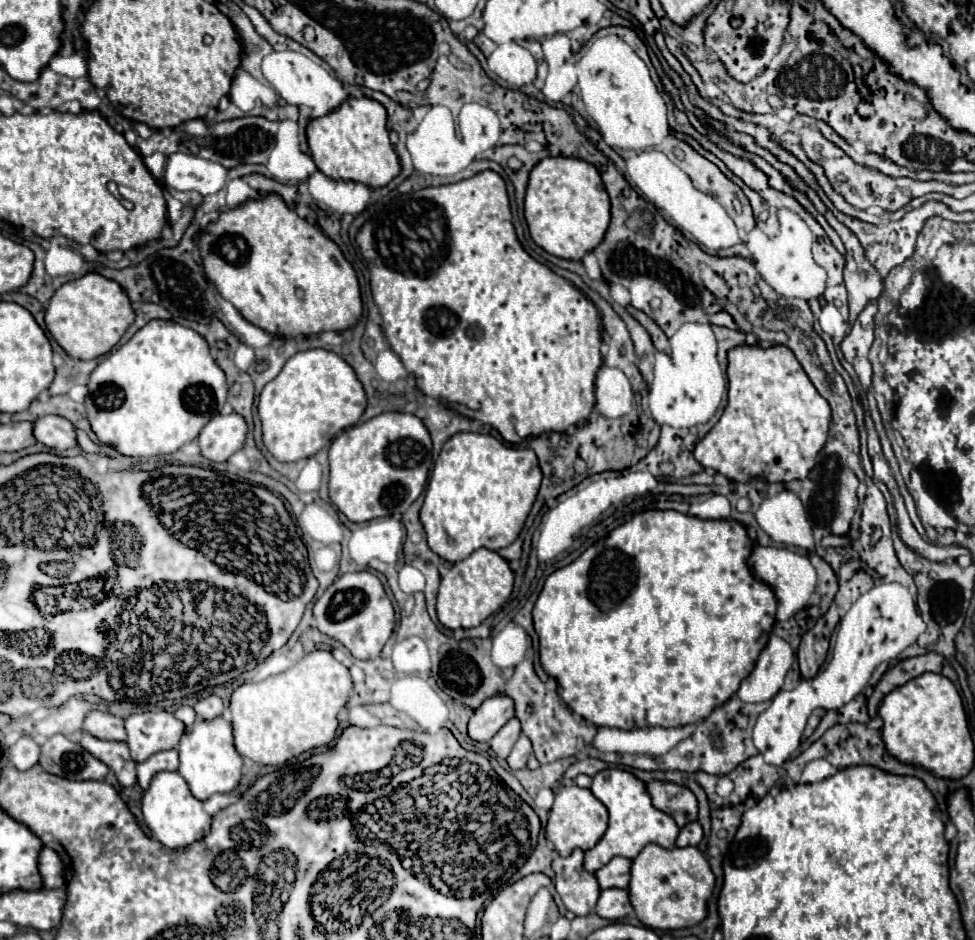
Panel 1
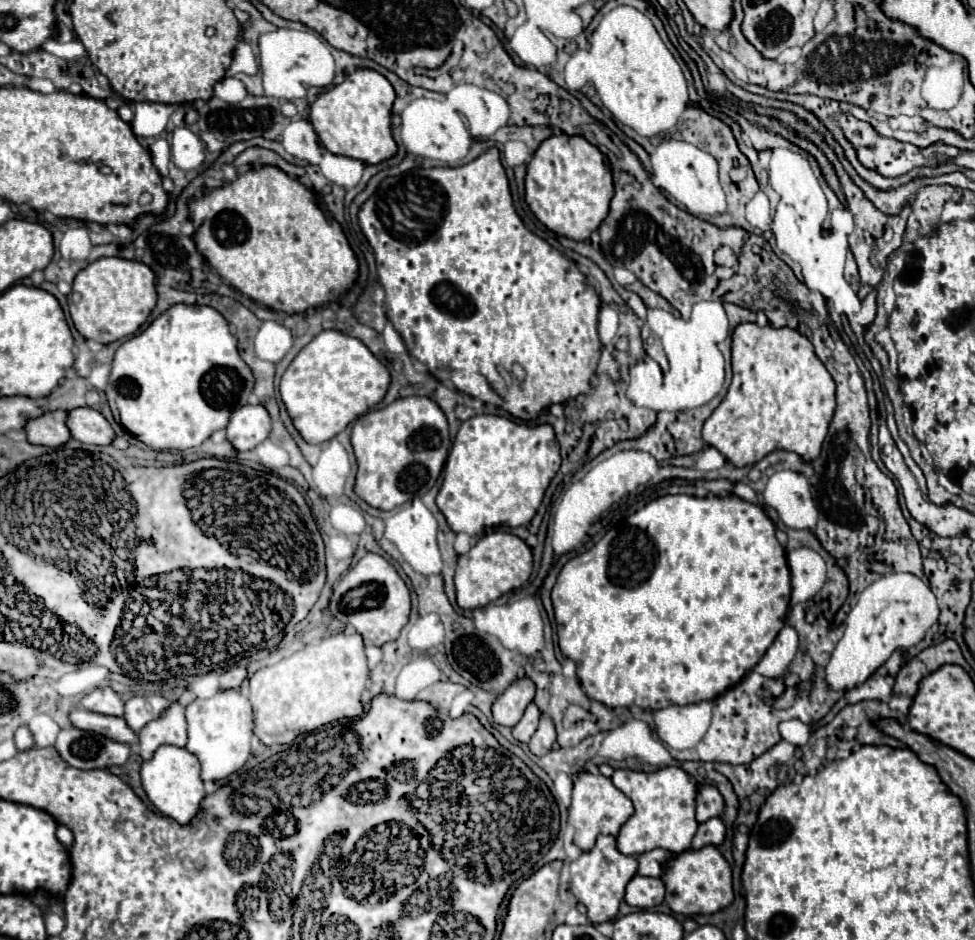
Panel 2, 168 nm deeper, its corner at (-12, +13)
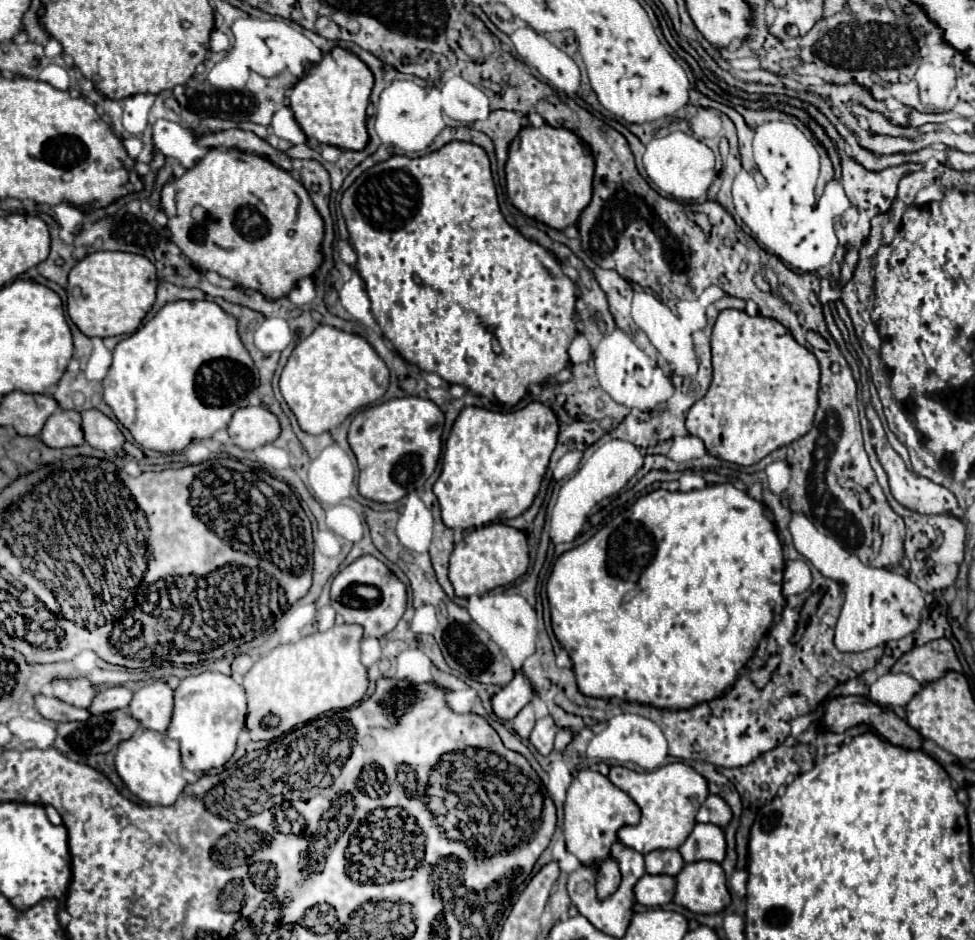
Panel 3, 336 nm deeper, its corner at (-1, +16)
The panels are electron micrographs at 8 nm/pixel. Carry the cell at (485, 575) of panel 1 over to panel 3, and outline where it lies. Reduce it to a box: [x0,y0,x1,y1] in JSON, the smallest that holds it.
[449,524,529,598]

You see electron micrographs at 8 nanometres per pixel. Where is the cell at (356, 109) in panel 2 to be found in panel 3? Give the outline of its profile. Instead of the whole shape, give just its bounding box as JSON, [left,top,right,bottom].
[289,48,373,150]

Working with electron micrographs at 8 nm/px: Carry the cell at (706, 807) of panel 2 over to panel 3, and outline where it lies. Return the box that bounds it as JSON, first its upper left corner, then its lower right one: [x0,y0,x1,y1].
[695,794,731,828]

